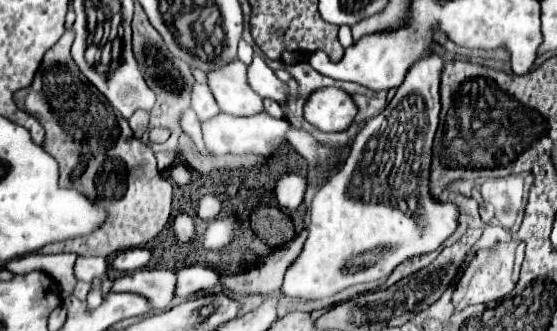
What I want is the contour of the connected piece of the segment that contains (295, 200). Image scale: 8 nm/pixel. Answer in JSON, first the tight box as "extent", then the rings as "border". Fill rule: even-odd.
{"extent":[274,172,310,210],"border":[[[286,172],[278,178],[274,194],[282,208],[296,210],[302,204],[308,188],[310,188],[310,176],[302,176],[300,172]]]}

